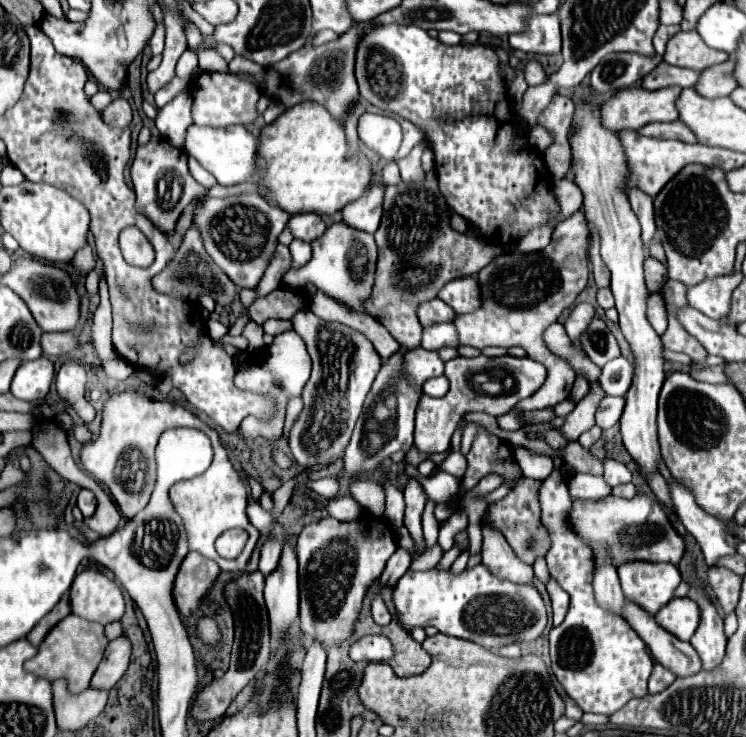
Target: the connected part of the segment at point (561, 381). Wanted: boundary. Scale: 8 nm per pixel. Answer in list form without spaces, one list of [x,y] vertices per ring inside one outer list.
[[[576,212],[568,220],[560,222],[552,234],[550,244],[540,252],[504,252],[496,256],[486,268],[482,268],[476,276],[478,288],[492,288],[490,296],[480,292],[480,308],[470,314],[458,314],[452,322],[458,332],[458,340],[462,346],[474,346],[474,348],[486,348],[486,346],[520,346],[528,352],[530,358],[544,364],[548,368],[546,384],[534,392],[534,396],[528,396],[526,400],[520,400],[510,412],[498,416],[498,424],[504,430],[520,430],[524,428],[522,414],[532,410],[544,410],[550,408],[570,396],[572,384],[576,380],[574,370],[558,356],[554,356],[544,342],[540,342],[542,330],[556,322],[558,316],[570,308],[576,300],[576,296],[584,290],[588,280],[588,266],[586,266],[586,252],[588,252],[588,224],[584,214]]]

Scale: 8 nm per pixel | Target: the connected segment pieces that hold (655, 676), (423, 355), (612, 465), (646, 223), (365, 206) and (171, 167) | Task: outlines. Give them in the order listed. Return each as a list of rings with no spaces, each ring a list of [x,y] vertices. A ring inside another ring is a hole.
[[[656,662],[656,664],[654,664],[654,672],[652,672],[652,676],[650,676],[650,682],[648,682],[648,690],[650,690],[650,694],[662,692],[662,690],[666,690],[674,680],[676,680],[676,674]]]
[[[414,348],[404,354],[404,378],[410,386],[422,388],[422,384],[428,378],[442,374],[444,374],[444,362],[438,358],[436,352]]]
[[[606,460],[604,480],[608,482],[608,486],[626,484],[626,482],[630,482],[630,478],[632,478],[632,474],[630,474],[630,470],[628,470],[624,464],[620,464],[620,462],[616,462],[616,460]]]
[[[630,190],[628,200],[630,200],[630,206],[632,206],[634,214],[636,214],[638,220],[640,220],[640,226],[642,226],[642,244],[644,244],[644,252],[646,252],[646,256],[648,256],[648,250],[646,250],[646,248],[648,248],[648,244],[652,242],[654,232],[656,232],[656,226],[654,226],[652,198],[646,196],[644,192]]]
[[[370,186],[360,200],[342,210],[342,222],[354,230],[374,234],[382,216],[382,186]]]
[[[150,138],[146,146],[136,150],[132,168],[130,168],[134,192],[136,192],[136,210],[146,216],[156,228],[164,234],[172,234],[182,210],[196,198],[204,196],[206,188],[202,188],[188,172],[188,156],[184,150],[166,144],[160,138]]]

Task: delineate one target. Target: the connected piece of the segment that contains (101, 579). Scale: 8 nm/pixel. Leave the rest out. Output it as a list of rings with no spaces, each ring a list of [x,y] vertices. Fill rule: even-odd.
[[[84,570],[70,588],[72,612],[100,624],[116,622],[124,616],[124,594],[120,586],[100,570]]]

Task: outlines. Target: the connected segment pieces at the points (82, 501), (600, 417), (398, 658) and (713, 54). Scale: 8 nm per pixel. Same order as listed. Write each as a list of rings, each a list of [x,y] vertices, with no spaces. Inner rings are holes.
[[[82,488],[80,494],[78,494],[78,508],[82,510],[84,518],[88,518],[88,516],[92,516],[96,512],[96,504],[98,504],[98,500],[96,500],[94,492]]]
[[[602,396],[598,410],[596,410],[596,424],[602,430],[610,430],[614,424],[618,424],[624,410],[624,398],[616,396]]]
[[[380,586],[380,596],[384,598],[390,614],[392,614],[392,622],[388,626],[378,626],[374,624],[374,620],[360,620],[356,624],[354,636],[352,638],[362,638],[366,634],[384,634],[392,640],[394,644],[394,658],[388,662],[394,672],[404,678],[404,676],[414,676],[414,674],[422,674],[426,672],[426,668],[432,664],[430,654],[410,636],[410,632],[406,632],[402,628],[402,624],[398,624],[396,618],[396,608],[392,602],[392,586]]]
[[[678,32],[668,40],[664,54],[664,62],[694,70],[704,70],[726,60],[728,54],[706,46],[706,42],[698,36],[698,32]]]

